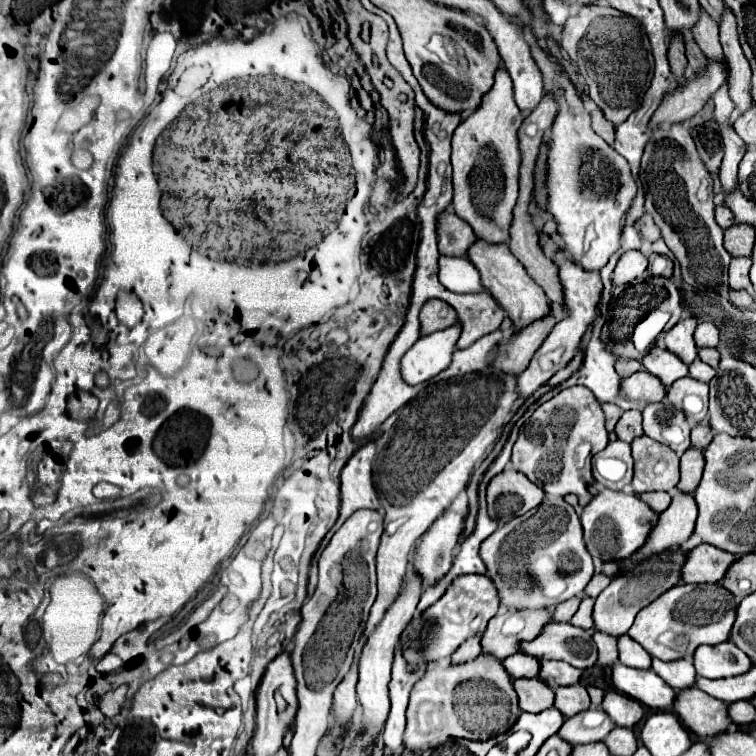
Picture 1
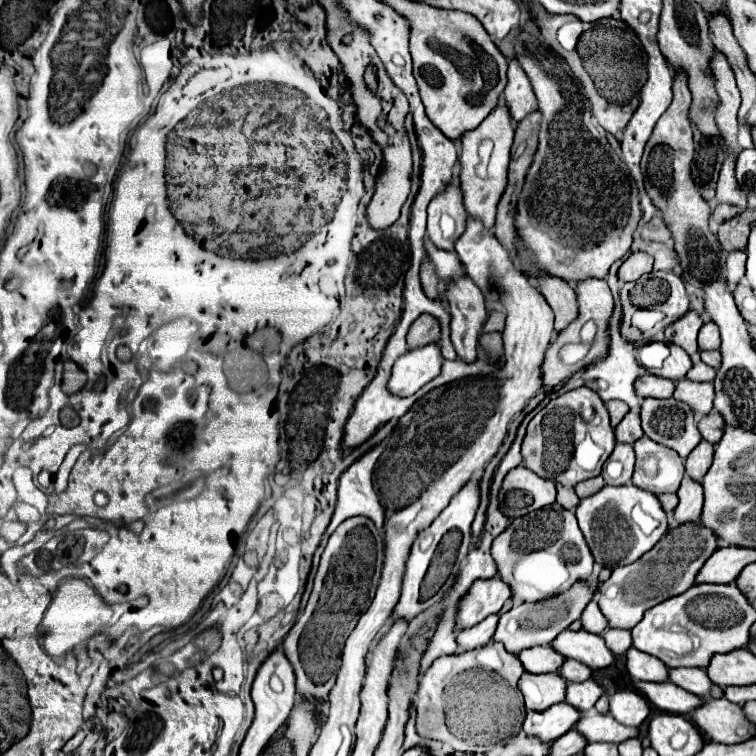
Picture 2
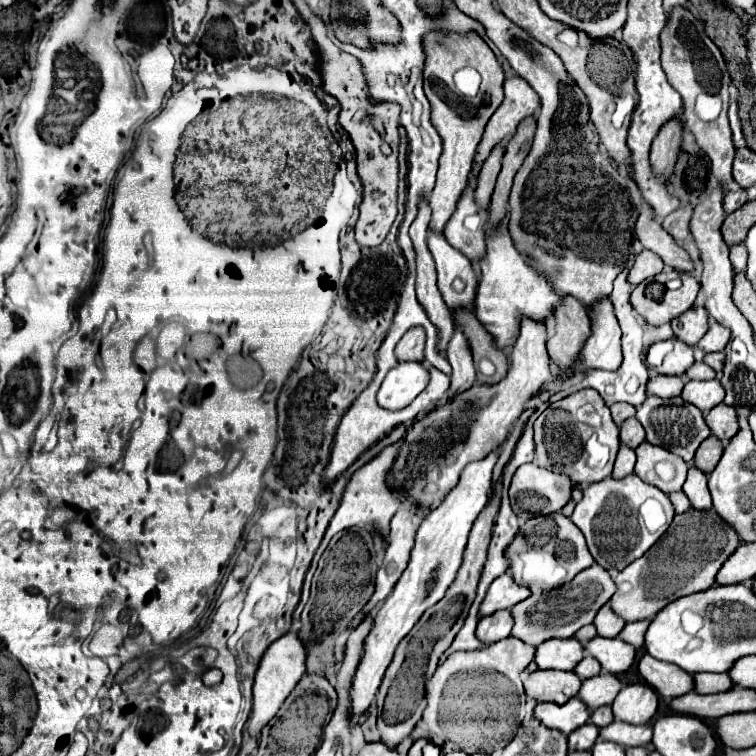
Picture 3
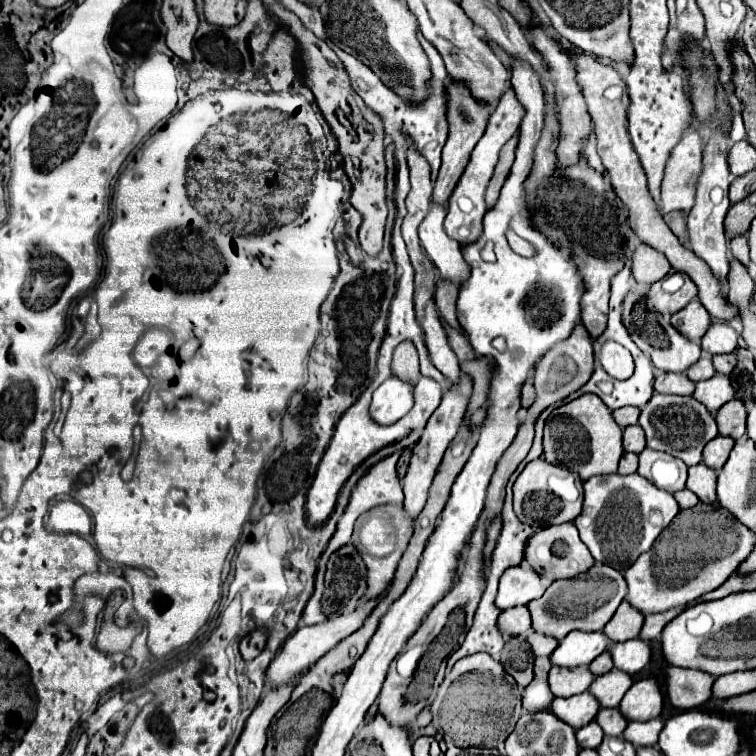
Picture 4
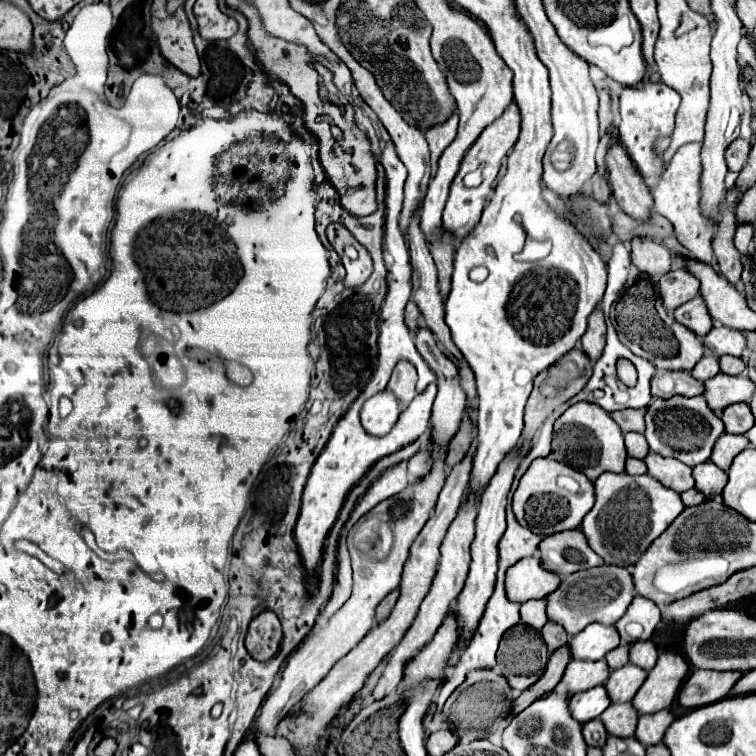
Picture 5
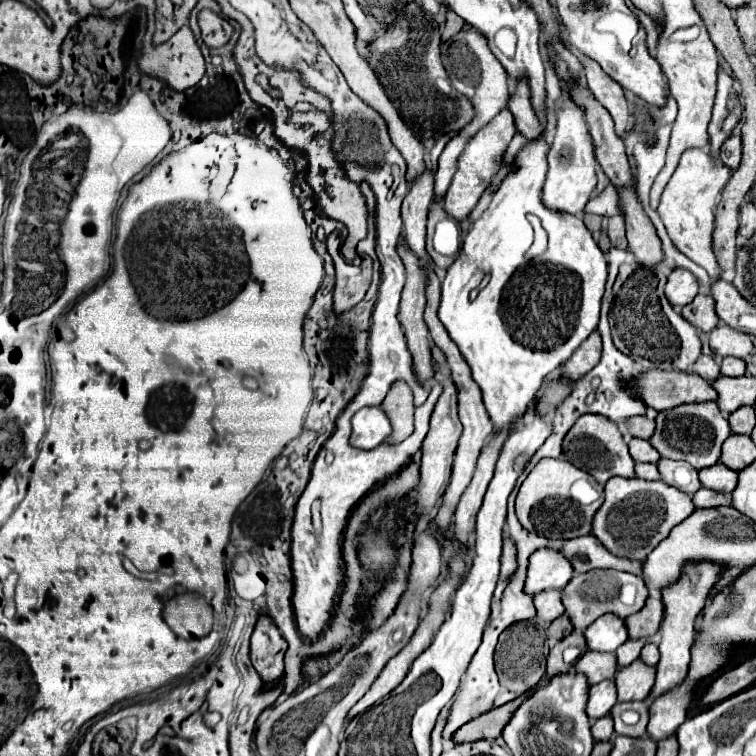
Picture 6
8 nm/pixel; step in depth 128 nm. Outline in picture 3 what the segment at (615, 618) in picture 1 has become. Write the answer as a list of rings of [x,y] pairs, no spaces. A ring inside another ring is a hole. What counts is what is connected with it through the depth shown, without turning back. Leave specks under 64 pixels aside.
[[[688,510],[684,514],[676,514],[668,532],[664,532],[664,536],[640,560],[634,560],[632,564],[628,564],[628,568],[618,572],[618,576],[614,578],[616,594],[610,598],[608,604],[626,622],[648,620],[656,616],[656,612],[660,612],[664,604],[710,588],[714,584],[714,576],[720,564],[724,564],[724,560],[736,550],[736,546],[736,532],[728,528],[728,524],[724,524],[712,510]],[[698,538],[718,540],[706,542],[712,546],[710,550],[702,550]]]

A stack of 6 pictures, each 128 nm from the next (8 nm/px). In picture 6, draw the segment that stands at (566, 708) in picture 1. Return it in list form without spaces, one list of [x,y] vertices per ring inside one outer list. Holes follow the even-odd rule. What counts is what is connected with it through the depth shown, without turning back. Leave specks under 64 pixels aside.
[[[642,660],[632,662],[630,666],[618,668],[616,672],[616,688],[618,688],[618,702],[642,701],[652,684],[654,684],[656,668],[644,664]]]

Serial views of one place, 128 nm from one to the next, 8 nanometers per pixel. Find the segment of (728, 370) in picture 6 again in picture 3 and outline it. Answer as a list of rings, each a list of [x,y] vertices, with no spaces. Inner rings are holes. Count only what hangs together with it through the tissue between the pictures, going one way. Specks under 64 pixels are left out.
[[[712,352],[712,354],[706,354],[706,356],[704,356],[704,362],[720,374],[720,372],[722,372],[722,366],[724,366],[724,354],[722,354],[722,352]]]

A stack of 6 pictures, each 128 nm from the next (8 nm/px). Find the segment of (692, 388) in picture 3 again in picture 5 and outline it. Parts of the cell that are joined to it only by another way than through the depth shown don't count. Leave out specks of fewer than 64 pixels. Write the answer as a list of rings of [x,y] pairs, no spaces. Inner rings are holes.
[[[716,374],[712,380],[704,382],[704,398],[716,416],[734,402],[746,402],[754,392],[752,380],[746,376],[728,376]]]

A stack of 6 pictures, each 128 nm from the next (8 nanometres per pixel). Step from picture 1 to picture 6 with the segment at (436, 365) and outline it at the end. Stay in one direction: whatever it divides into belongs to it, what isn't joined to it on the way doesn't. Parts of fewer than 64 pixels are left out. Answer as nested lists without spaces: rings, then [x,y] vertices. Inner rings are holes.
[[[366,406],[352,418],[352,444],[358,448],[376,448],[392,434],[392,424],[382,406]]]

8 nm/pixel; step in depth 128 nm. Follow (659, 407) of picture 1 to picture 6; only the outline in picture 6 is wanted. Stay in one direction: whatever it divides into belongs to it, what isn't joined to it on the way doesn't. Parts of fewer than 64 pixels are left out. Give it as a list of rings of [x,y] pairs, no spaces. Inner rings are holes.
[[[700,402],[700,404],[680,404],[676,408],[658,412],[656,416],[656,432],[650,442],[660,452],[660,456],[670,460],[690,462],[696,470],[704,466],[716,464],[720,458],[720,446],[730,436],[728,420],[720,414],[716,402]]]

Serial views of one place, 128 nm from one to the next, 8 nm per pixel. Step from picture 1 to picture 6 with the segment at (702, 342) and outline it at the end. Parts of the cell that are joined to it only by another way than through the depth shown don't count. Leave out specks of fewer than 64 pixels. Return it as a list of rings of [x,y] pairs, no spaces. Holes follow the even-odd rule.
[[[718,326],[710,332],[710,348],[714,354],[722,358],[726,356],[746,358],[752,352],[754,344],[746,332],[736,332],[734,328],[728,326]]]

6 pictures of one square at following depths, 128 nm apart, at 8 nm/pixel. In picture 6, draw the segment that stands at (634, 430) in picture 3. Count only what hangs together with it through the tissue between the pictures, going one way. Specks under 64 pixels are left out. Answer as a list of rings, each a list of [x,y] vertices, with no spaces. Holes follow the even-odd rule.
[[[632,438],[628,442],[630,446],[630,456],[636,460],[636,462],[656,462],[660,458],[660,454],[652,448],[652,444],[648,440],[642,440],[642,438]]]

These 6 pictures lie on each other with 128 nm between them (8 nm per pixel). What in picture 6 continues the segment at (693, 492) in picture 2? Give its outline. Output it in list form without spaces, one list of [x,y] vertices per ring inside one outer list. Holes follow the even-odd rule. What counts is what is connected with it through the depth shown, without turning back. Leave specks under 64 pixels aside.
[[[722,462],[700,470],[700,482],[704,488],[710,488],[720,494],[730,494],[732,486],[736,486],[736,472],[726,468]]]

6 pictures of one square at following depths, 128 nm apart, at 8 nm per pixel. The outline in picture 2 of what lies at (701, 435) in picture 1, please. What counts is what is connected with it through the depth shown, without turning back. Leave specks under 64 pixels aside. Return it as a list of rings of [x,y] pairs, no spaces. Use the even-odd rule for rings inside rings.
[[[712,410],[710,414],[706,414],[706,416],[698,422],[698,430],[700,430],[700,434],[702,434],[702,438],[704,438],[706,442],[716,444],[716,442],[720,440],[722,432],[724,432],[724,420],[722,420],[722,416],[720,416],[716,410]]]

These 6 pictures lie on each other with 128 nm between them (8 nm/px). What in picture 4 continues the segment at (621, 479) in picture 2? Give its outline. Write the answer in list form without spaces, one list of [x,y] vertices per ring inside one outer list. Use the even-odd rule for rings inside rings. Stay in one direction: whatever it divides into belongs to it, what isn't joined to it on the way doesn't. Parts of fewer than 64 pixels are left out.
[[[622,454],[620,464],[618,464],[618,474],[634,474],[638,468],[638,456],[636,454]]]

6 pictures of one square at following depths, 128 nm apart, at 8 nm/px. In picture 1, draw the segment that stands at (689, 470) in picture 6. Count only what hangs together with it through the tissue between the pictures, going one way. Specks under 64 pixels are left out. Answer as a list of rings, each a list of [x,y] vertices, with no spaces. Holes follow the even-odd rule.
[[[640,436],[632,442],[632,458],[634,458],[634,480],[632,490],[636,494],[664,490],[670,492],[678,480],[678,454],[668,446]]]

